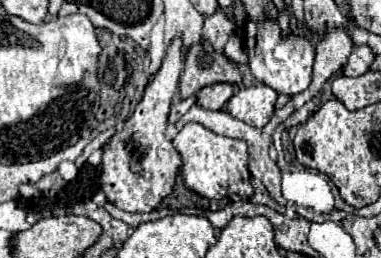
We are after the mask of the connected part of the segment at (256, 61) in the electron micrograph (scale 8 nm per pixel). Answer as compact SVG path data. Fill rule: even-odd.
M264 18L260 22L246 22L244 28L244 50L248 54L248 66L252 76L274 88L280 94L294 96L310 86L312 80L312 64L314 64L314 46L306 36L296 36L294 32L288 32L286 38L282 38L282 30L276 18Z

